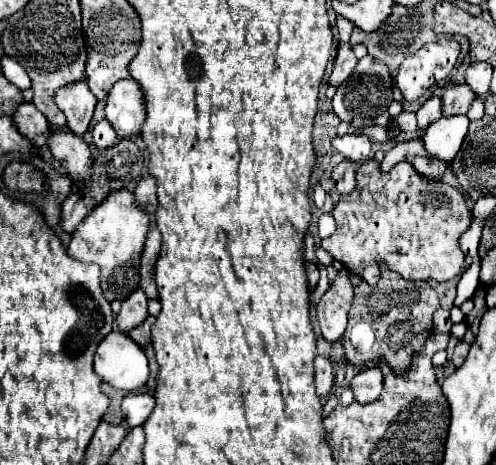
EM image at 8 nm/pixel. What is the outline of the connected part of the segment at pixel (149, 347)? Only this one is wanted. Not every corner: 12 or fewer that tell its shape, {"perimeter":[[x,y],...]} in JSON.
{"perimeter":[[147,317],[129,331],[129,337],[145,351],[151,377],[157,375],[157,361],[151,343],[151,325]]}

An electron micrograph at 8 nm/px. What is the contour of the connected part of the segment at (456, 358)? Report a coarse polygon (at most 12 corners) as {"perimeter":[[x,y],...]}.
{"perimeter":[[459,341],[451,361],[455,367],[461,367],[467,353],[469,343]]}

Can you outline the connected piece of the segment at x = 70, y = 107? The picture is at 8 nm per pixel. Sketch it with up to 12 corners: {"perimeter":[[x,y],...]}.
{"perimeter":[[87,81],[59,87],[57,107],[67,127],[83,135],[95,109]]}

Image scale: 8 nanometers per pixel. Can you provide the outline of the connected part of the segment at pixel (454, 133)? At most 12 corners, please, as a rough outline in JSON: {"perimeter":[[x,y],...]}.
{"perimeter":[[441,117],[423,135],[433,159],[451,163],[469,119]]}

